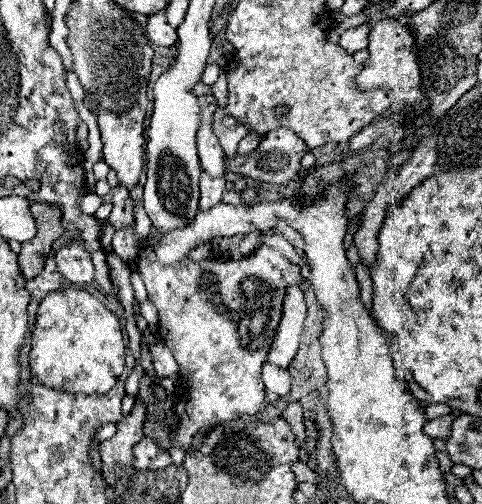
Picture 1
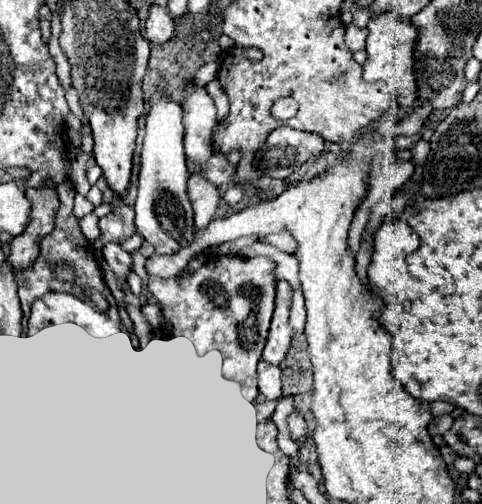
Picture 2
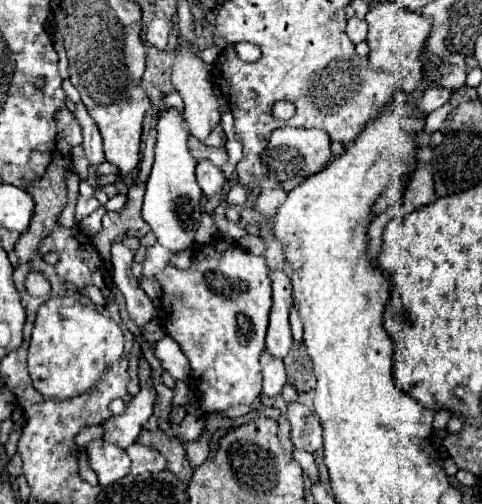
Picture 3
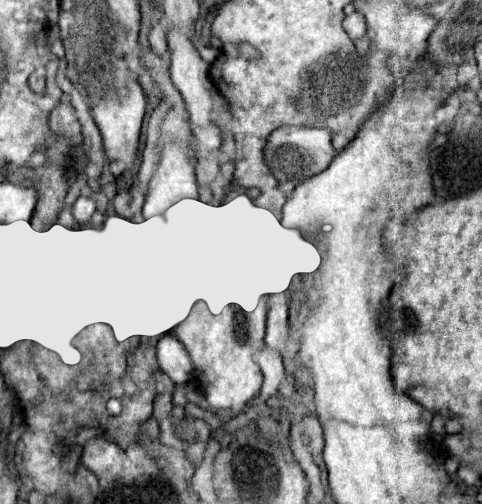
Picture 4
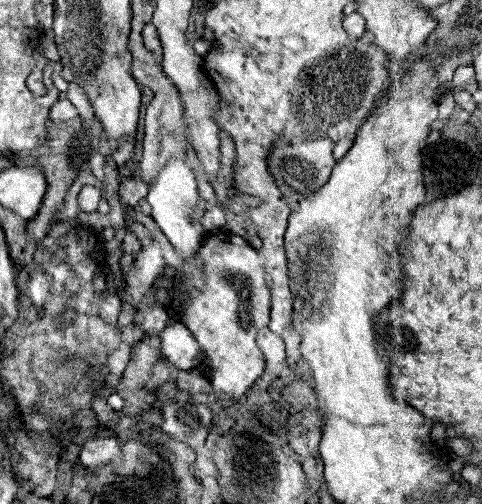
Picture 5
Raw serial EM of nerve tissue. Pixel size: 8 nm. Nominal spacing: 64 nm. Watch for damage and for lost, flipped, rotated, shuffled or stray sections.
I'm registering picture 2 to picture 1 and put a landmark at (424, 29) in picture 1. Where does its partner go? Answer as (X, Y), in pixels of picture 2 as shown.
(417, 35)

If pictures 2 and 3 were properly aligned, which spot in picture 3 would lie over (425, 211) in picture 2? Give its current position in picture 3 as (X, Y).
(435, 203)

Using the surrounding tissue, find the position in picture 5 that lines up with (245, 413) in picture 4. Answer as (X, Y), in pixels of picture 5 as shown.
(246, 398)

